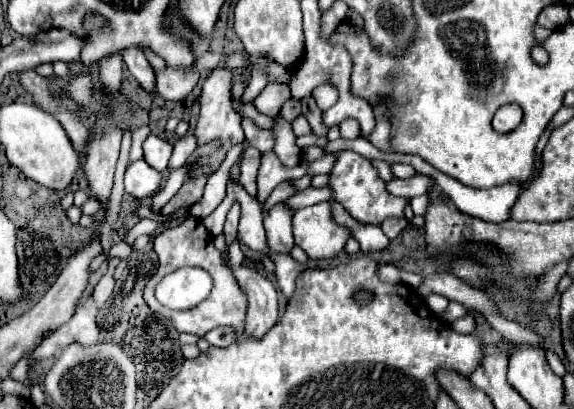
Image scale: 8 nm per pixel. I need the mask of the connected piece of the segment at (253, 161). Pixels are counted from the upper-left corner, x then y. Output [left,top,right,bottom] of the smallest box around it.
[239,146,261,196]

